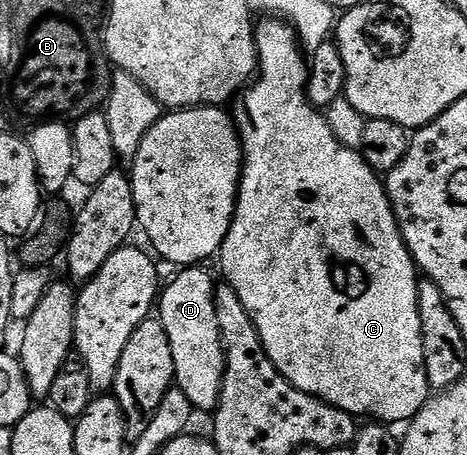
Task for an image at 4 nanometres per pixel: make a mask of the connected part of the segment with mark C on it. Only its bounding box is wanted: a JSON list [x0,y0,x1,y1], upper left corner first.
[217,16,433,424]

